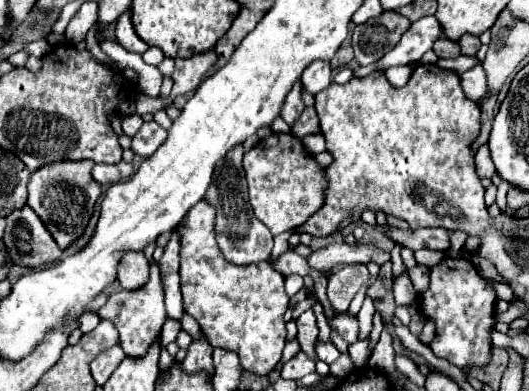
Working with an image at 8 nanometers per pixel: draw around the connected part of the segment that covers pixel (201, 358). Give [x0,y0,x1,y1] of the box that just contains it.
[181,333,213,373]

